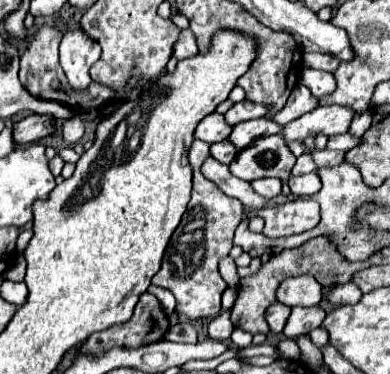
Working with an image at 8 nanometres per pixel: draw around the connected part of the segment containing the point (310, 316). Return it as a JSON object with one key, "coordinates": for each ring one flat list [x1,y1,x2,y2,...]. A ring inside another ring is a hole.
{"coordinates":[[320,306,292,308,292,314,290,314,286,328,284,328,284,336,298,338,302,334,310,334,314,328,318,328,322,324,324,318,326,318,326,312]]}

